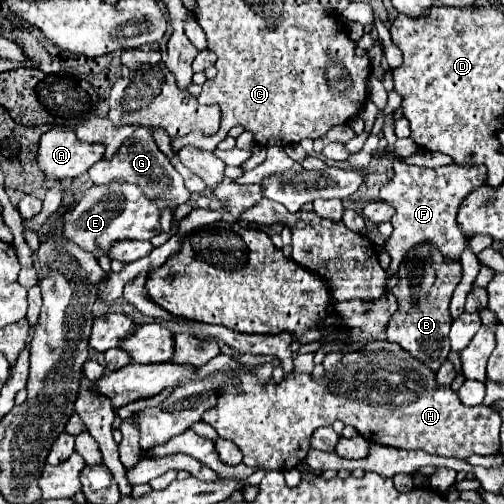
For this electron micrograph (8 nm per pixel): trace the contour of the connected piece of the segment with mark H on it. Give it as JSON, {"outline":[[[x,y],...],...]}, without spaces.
{"outline":[[[370,342],[366,344],[362,350],[358,352],[348,352],[344,354],[344,358],[332,368],[328,370],[320,380],[314,380],[310,374],[298,374],[298,372],[292,372],[290,376],[286,376],[280,384],[274,384],[274,380],[270,380],[266,386],[262,386],[254,374],[246,372],[246,374],[240,374],[240,372],[230,372],[234,376],[240,378],[240,386],[226,386],[220,390],[220,398],[218,398],[218,406],[212,408],[210,412],[206,412],[202,416],[204,422],[208,422],[210,426],[216,428],[216,432],[220,434],[220,438],[226,438],[230,442],[234,442],[242,454],[244,454],[244,464],[254,468],[254,470],[262,470],[262,472],[272,472],[272,470],[278,470],[278,472],[286,472],[286,470],[292,470],[296,468],[298,464],[304,462],[306,454],[308,454],[308,448],[310,448],[310,436],[316,428],[320,426],[330,426],[334,424],[336,420],[342,420],[344,424],[348,426],[354,426],[360,436],[364,436],[368,442],[376,442],[376,444],[384,444],[384,446],[394,446],[394,448],[404,448],[404,450],[424,450],[428,454],[438,454],[438,456],[452,456],[452,458],[470,458],[472,454],[498,454],[500,450],[500,424],[502,424],[502,418],[498,412],[494,412],[492,408],[486,408],[486,406],[466,406],[460,402],[458,394],[450,390],[450,386],[438,386],[436,384],[436,374],[422,362],[418,362],[414,356],[410,356],[406,350],[402,350],[398,344],[390,344],[390,342]]]}

